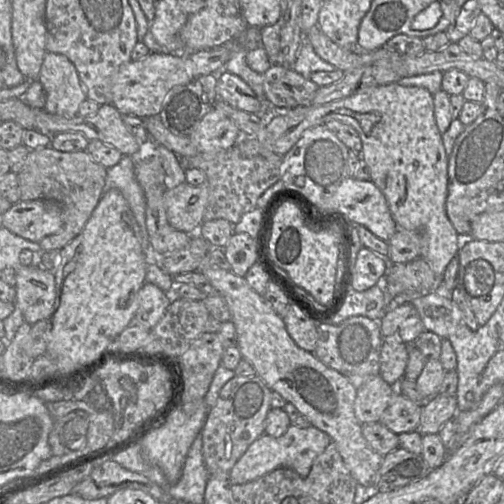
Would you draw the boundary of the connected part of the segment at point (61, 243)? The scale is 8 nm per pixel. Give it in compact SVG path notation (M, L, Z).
M48 146L31 150L17 176L22 201L47 199L59 202L64 208L64 224L61 230L39 242L43 252L51 252L60 250L81 233L105 192L107 168L95 162L86 151L62 152Z

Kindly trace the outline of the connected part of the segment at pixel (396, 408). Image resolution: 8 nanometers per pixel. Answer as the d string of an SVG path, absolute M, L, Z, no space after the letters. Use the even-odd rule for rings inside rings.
M396 393L389 407L381 416L380 423L397 435L418 431L421 410L421 406Z

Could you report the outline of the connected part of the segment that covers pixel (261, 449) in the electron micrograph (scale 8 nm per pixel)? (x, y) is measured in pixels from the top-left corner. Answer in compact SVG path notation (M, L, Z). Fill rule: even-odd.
M290 425L285 434L280 437L271 437L263 434L256 439L235 463L229 473L229 482L245 484L256 480L277 468L289 468L302 477L308 476L314 460L322 454L332 443L331 438L316 427L305 429Z

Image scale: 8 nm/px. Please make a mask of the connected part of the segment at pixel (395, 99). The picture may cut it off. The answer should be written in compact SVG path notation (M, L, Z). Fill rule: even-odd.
M395 83L363 87L352 95L319 106L305 106L275 118L267 117L265 128L256 135L241 136L233 149L243 157L254 157L263 153L285 155L309 128L325 125L329 121L340 121L353 127L362 141L362 160L370 170L372 181L384 194L391 215L398 228L416 233L420 238L421 258L437 275L443 275L452 259L457 256L463 242L446 213L448 196L448 154L442 141L434 115L433 95L425 88L402 86Z

